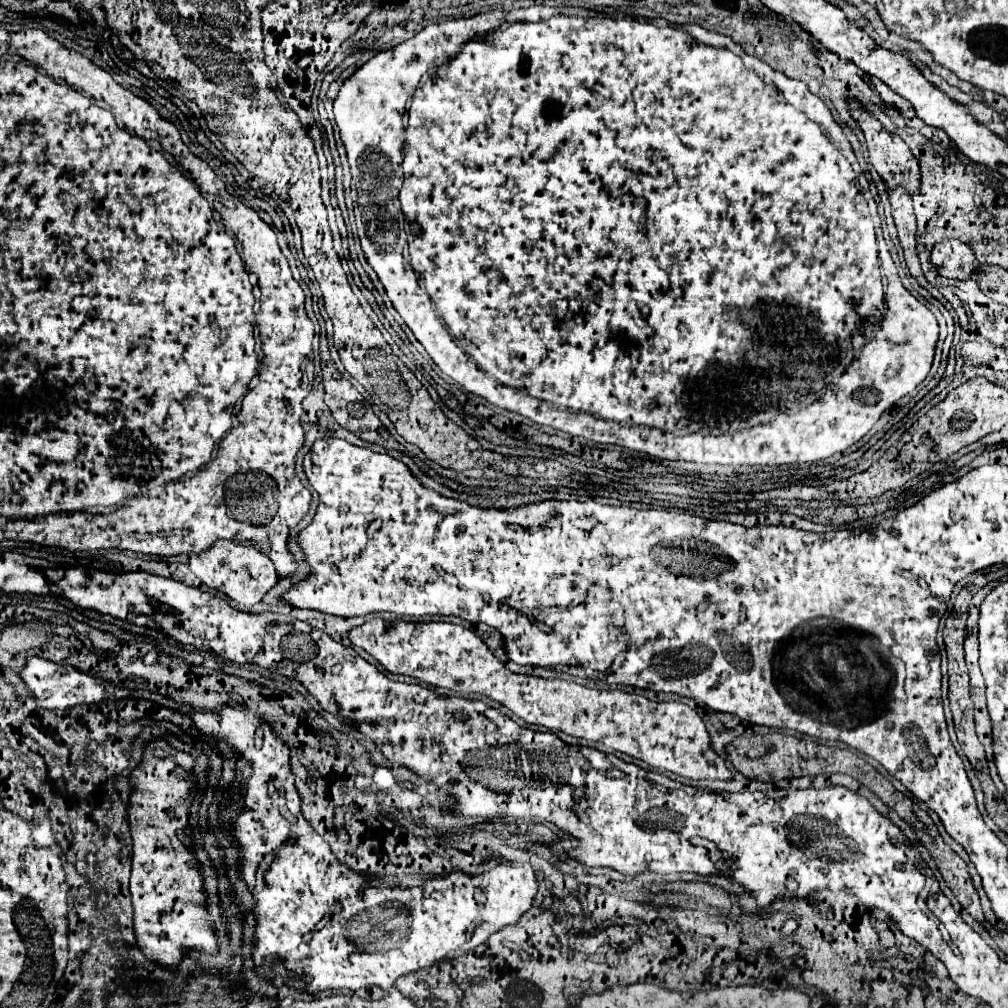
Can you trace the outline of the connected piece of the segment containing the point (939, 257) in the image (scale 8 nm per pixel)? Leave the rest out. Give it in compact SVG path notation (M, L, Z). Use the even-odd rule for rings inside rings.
M944 240L940 244L934 244L930 252L930 262L944 278L966 280L971 276L976 281L974 274L972 276L972 268L976 268L978 260L974 258L972 250L960 240Z

